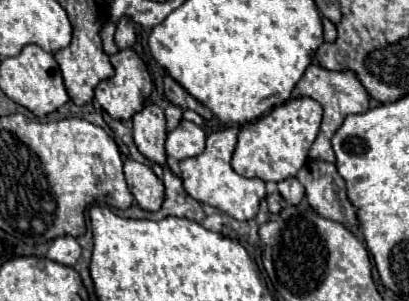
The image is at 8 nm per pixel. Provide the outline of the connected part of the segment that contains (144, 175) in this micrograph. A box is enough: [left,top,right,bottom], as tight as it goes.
[125,159,165,211]

